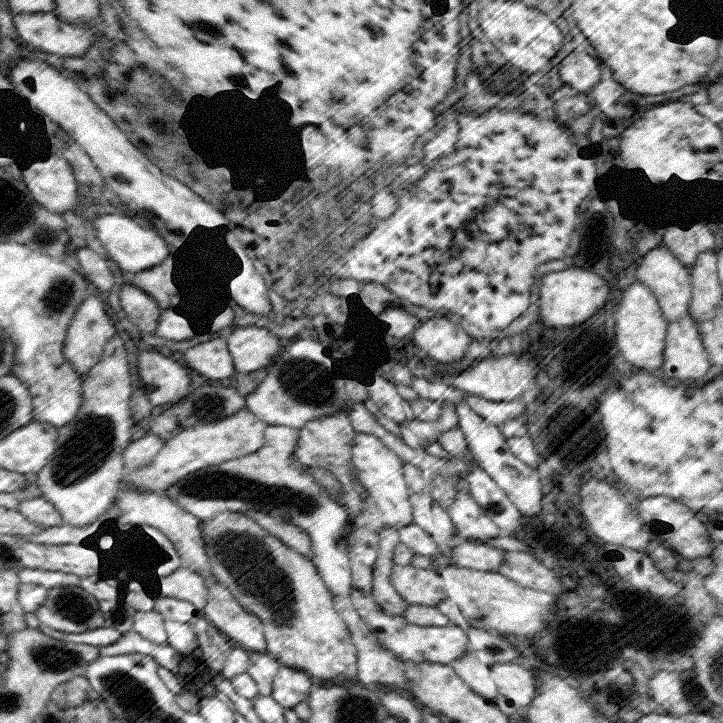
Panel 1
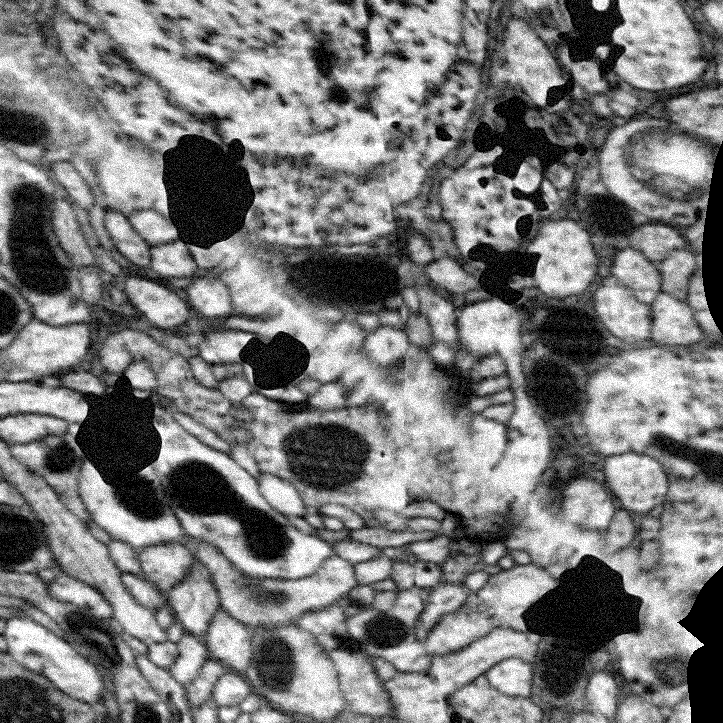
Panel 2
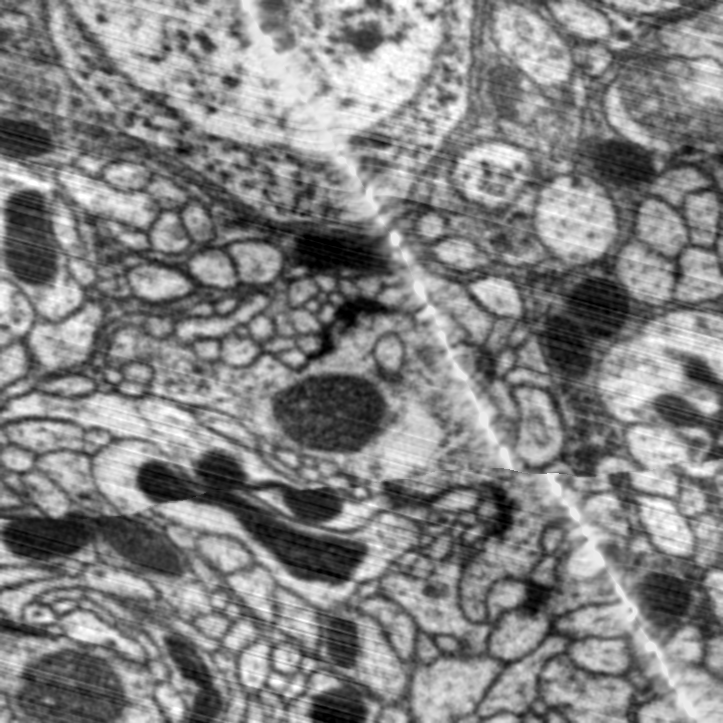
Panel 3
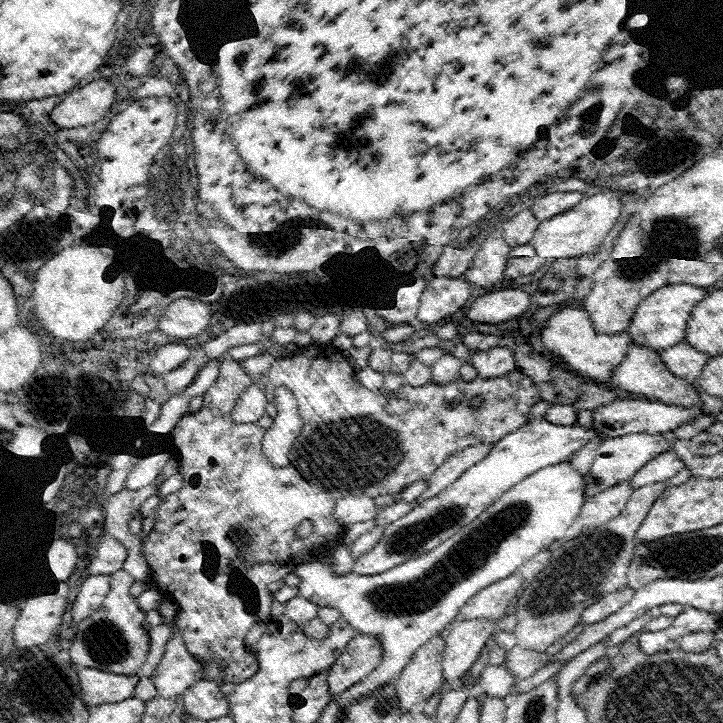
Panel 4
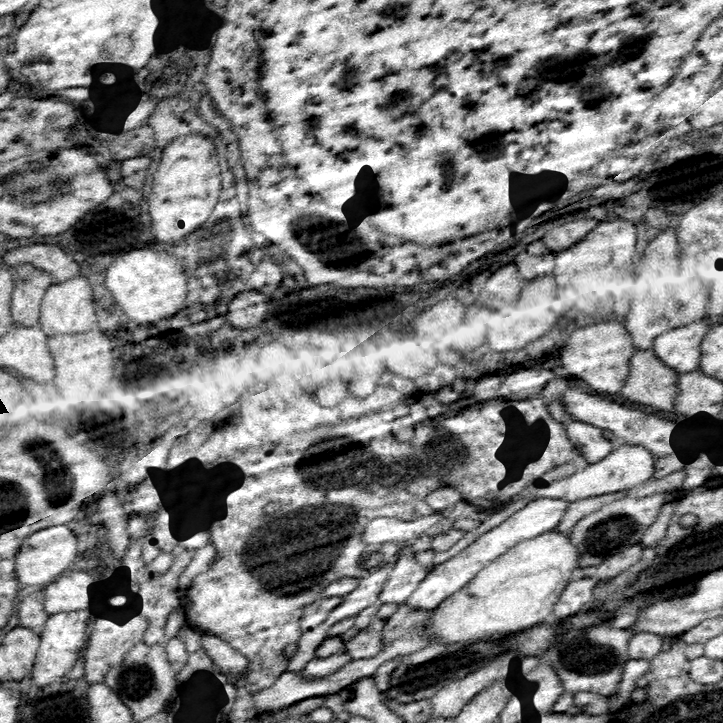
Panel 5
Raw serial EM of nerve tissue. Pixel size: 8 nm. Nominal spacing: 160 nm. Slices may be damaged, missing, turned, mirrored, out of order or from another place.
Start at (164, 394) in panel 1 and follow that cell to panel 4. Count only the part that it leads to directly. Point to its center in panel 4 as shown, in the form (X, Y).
(501, 306)

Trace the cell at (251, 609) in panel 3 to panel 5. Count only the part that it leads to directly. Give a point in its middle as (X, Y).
(481, 712)

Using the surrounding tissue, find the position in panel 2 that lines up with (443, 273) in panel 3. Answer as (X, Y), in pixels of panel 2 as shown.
(444, 289)

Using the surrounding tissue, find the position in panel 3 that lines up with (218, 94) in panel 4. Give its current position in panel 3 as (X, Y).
(453, 20)

